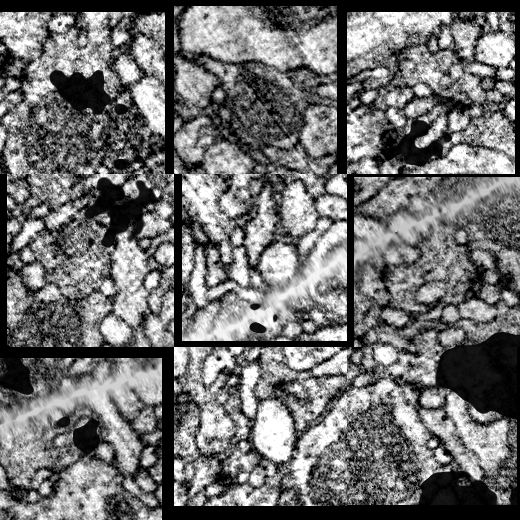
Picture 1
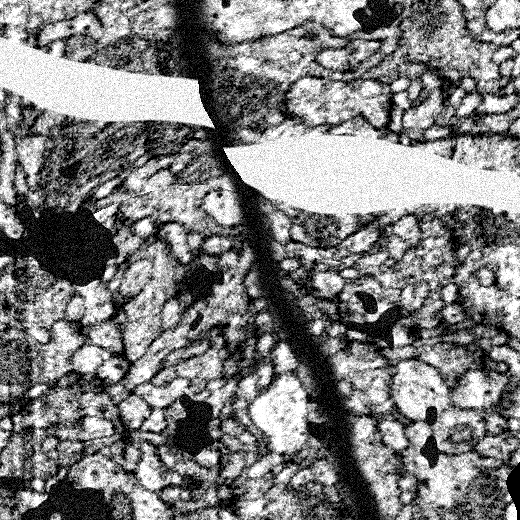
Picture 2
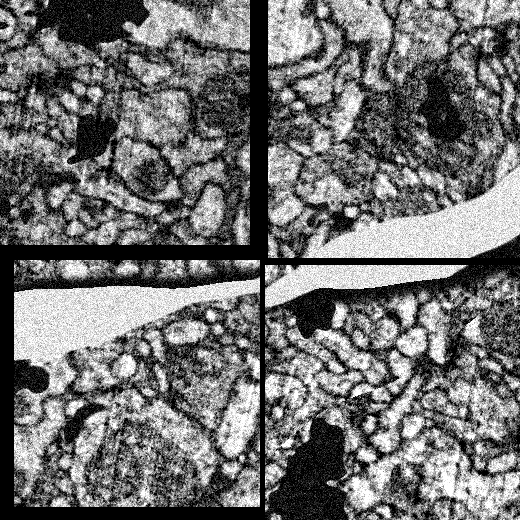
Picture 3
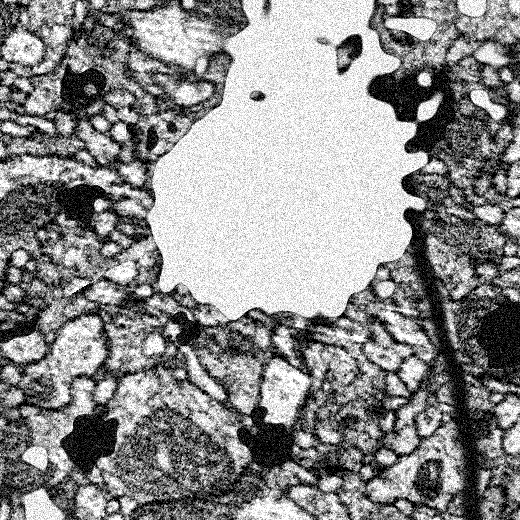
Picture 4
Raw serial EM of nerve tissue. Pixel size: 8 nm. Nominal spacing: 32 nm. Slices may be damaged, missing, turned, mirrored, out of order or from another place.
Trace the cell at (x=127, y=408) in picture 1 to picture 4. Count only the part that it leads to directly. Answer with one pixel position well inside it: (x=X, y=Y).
(x=412, y=373)

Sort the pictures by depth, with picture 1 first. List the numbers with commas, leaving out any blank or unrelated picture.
1, 3, 4, 2

